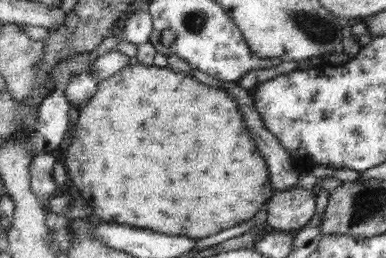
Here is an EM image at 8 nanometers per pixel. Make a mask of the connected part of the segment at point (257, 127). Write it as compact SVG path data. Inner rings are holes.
M224 81L224 88L228 94L232 95L246 119L246 125L250 127L250 133L254 135L260 153L264 155L268 169L270 169L270 179L272 179L272 189L274 192L290 191L298 185L300 175L296 171L296 161L282 147L282 144L266 129L261 120L261 115L256 112L254 99L251 91L238 86L238 82Z

